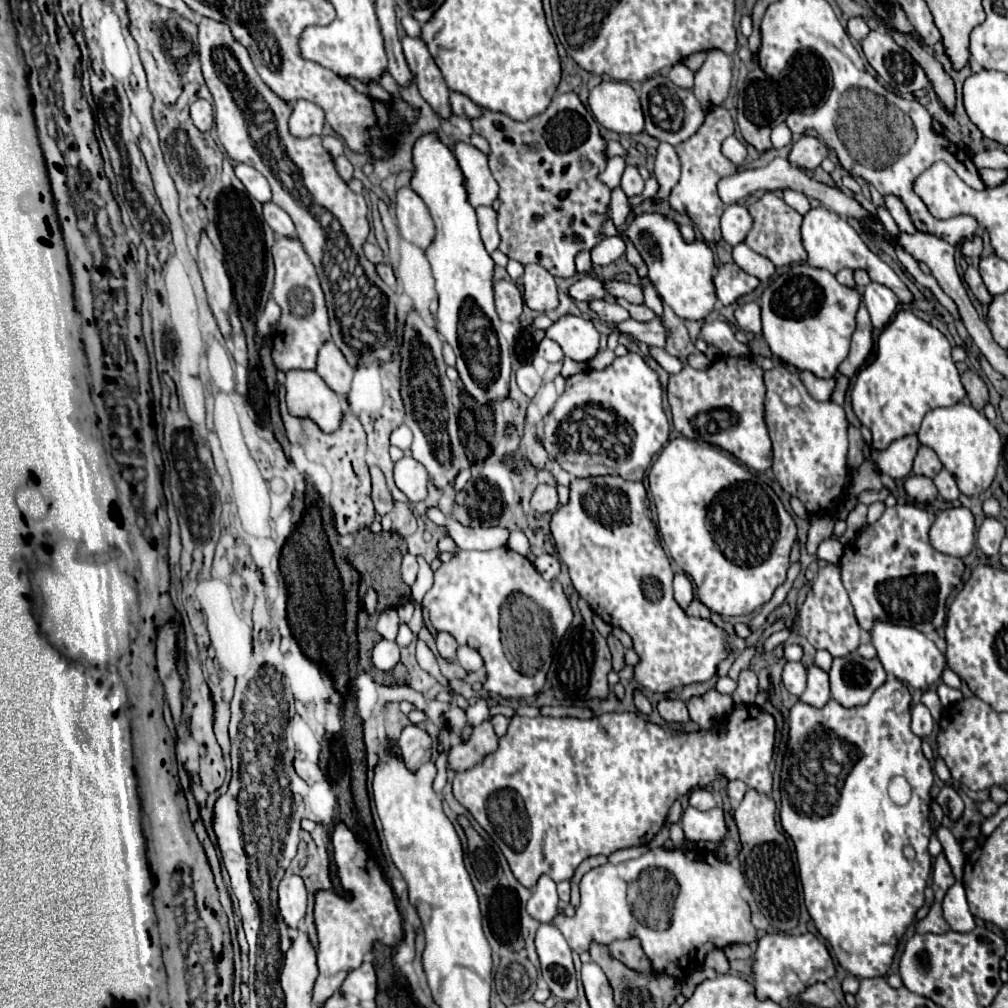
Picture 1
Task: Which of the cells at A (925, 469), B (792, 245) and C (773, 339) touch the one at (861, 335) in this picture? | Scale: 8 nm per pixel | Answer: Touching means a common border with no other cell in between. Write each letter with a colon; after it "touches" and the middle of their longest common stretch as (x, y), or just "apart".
A: apart
B: apart
C: touches (850, 340)

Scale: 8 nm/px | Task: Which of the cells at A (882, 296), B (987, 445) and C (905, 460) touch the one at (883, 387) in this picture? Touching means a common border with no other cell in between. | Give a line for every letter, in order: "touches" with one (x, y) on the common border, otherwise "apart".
A: touches (890, 320)
B: touches (936, 408)
C: touches (891, 441)

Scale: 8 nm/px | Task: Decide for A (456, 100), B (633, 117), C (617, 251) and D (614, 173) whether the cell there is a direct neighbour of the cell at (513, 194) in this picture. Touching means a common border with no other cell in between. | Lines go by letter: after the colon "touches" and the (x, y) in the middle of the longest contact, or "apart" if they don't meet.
A: touches (477, 115)
B: touches (592, 114)
C: touches (597, 243)
D: touches (601, 179)

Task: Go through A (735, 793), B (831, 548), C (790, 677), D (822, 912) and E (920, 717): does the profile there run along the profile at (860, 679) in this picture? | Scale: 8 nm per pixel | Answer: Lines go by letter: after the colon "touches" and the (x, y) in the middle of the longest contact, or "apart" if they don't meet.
A: apart
B: apart
C: apart
D: touches (862, 704)
E: apart

